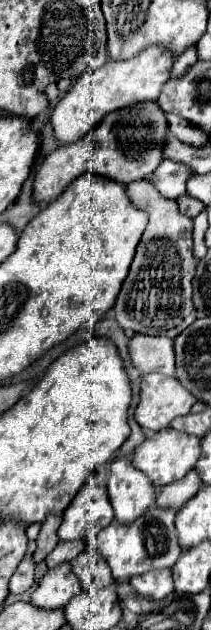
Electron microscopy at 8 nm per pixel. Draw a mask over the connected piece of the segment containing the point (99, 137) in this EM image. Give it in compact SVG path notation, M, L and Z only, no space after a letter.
M137 102L133 106L109 112L85 138L59 146L55 152L43 158L35 176L33 198L37 202L55 200L83 172L95 172L121 184L149 178L165 160L167 136L169 124L159 102Z

